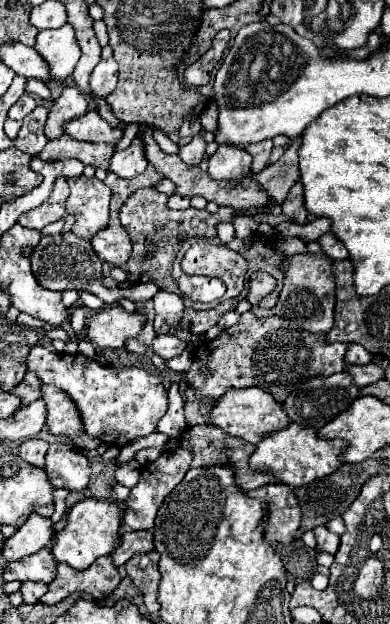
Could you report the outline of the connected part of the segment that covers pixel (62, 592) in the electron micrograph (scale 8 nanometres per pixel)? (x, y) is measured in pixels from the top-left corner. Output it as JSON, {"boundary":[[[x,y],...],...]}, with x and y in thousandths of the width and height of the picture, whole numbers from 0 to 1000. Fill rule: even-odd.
{"boundary":[[[262,891],[226,913],[190,913],[174,904],[149,907],[138,933],[123,939],[123,949],[108,955],[118,968],[149,968],[190,949],[221,949],[241,962],[267,962],[282,955],[313,933],[303,910],[287,904],[282,891]]]}

